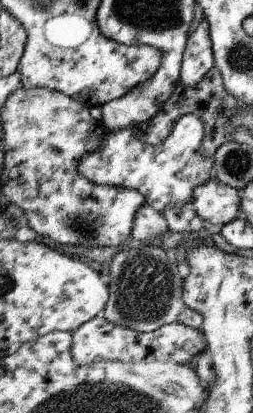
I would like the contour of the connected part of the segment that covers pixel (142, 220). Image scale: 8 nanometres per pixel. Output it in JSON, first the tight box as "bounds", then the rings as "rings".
{"bounds":[131,201,168,244],"rings":[[[146,201],[135,215],[131,233],[135,241],[156,244],[168,229],[166,218]]]}

